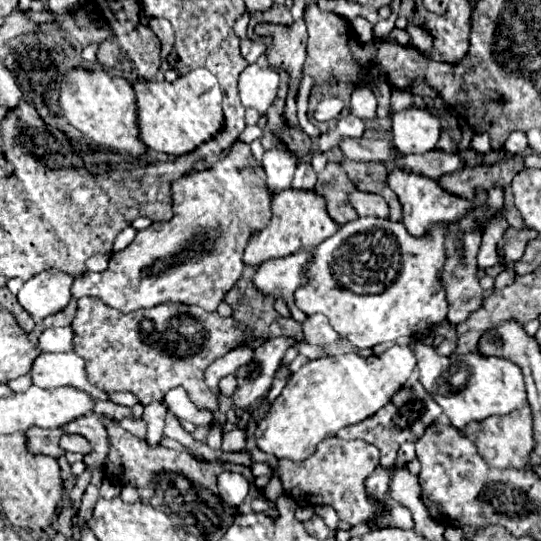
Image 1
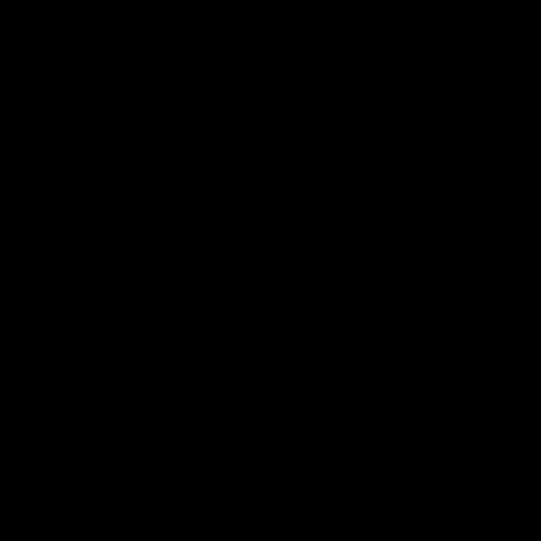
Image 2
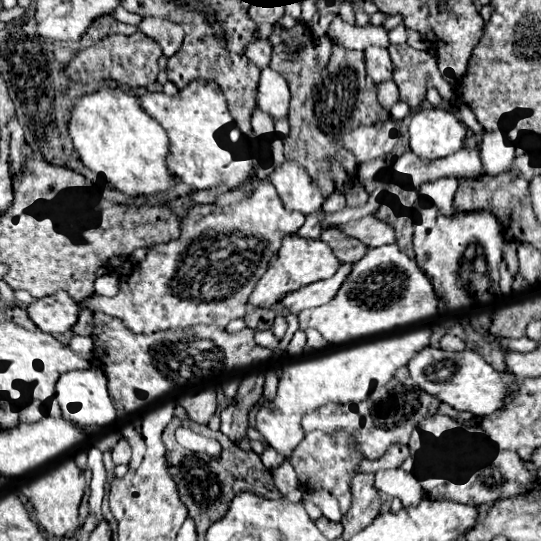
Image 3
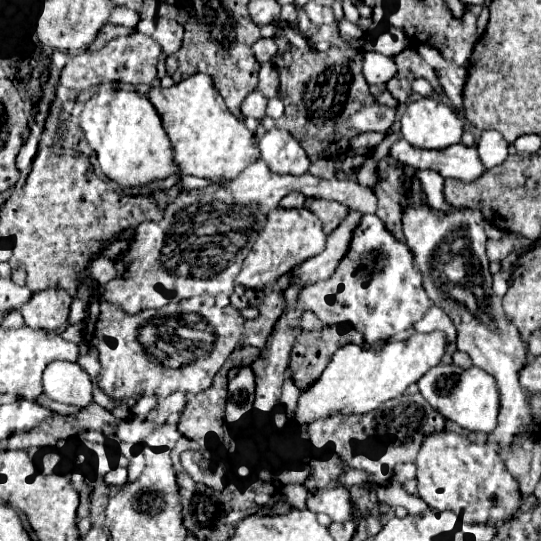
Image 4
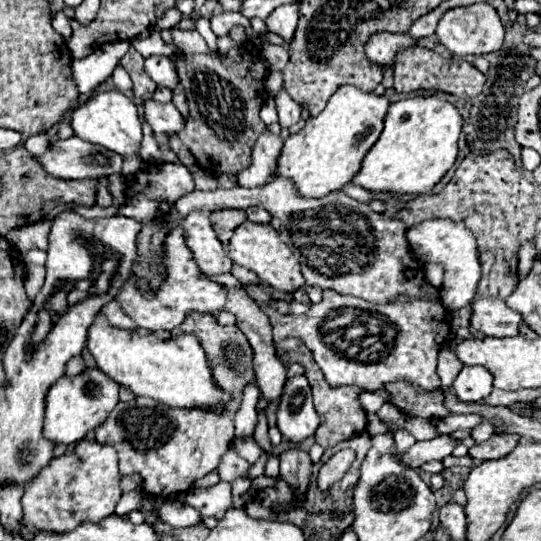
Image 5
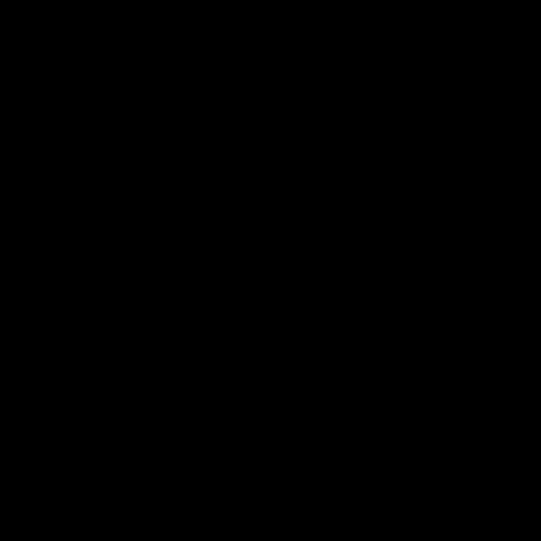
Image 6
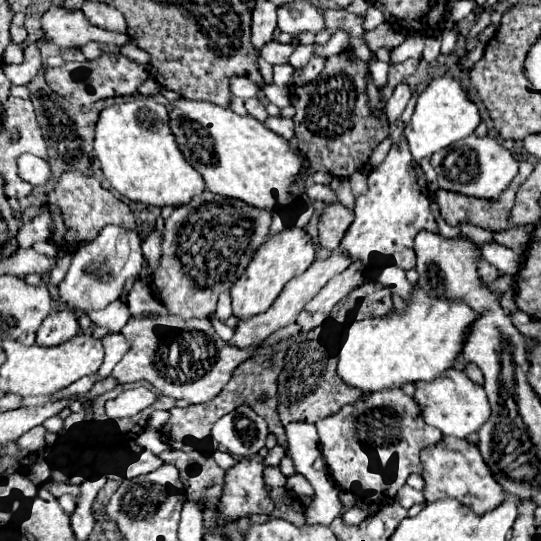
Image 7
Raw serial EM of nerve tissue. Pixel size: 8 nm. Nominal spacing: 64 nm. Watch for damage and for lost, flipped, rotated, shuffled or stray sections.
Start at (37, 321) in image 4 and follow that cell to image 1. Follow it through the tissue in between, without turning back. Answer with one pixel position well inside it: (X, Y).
(45, 296)

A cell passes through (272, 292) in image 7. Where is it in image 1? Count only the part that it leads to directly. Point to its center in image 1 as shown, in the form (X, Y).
(297, 220)

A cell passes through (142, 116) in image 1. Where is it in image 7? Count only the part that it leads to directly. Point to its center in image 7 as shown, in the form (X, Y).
(240, 158)

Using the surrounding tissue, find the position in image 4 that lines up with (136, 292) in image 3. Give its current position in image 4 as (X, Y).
(126, 272)

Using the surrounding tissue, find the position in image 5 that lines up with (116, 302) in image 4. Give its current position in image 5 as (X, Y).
(424, 302)

